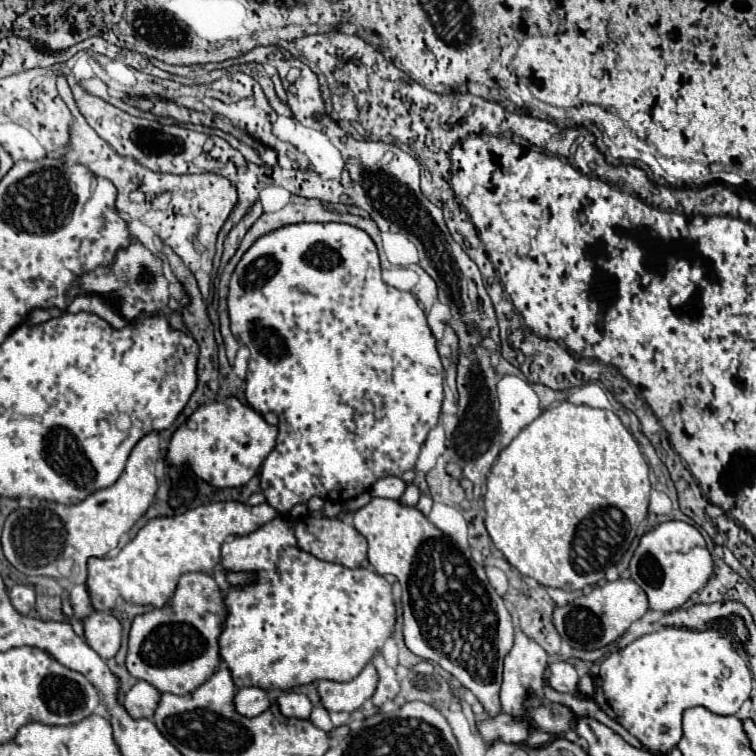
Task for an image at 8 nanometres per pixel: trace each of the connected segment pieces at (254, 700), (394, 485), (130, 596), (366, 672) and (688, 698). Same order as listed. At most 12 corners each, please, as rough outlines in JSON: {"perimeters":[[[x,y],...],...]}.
{"perimeters":[[[258,686],[236,692],[234,704],[242,716],[262,714],[270,696]],[[386,476],[370,488],[372,496],[398,500],[404,480]],[[200,504],[152,518],[116,556],[88,560],[92,606],[164,608],[182,574],[220,564],[228,536],[278,512]],[[372,664],[348,682],[320,680],[328,712],[354,712],[372,698],[378,672]],[[662,628],[602,660],[594,702],[648,750],[682,712],[736,714],[752,674],[730,632]]]}

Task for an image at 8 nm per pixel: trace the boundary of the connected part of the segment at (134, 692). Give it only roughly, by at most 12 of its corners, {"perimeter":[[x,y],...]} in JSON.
{"perimeter":[[140,680],[124,696],[132,718],[152,718],[162,692]]}

